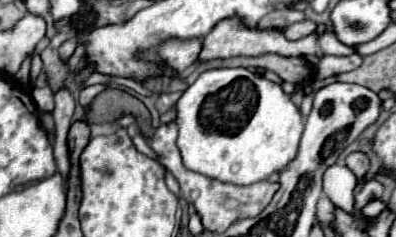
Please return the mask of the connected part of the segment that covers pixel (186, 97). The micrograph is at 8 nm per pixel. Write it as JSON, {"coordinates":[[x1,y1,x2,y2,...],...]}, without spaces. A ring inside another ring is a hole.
{"coordinates":[[237,67,237,69,211,69,211,71,205,71,199,75,199,79,189,85,189,89,181,95,181,99,177,101,175,105,177,109,177,127,179,127,179,139,177,139,177,147,181,151,181,157,183,157,183,165,195,173,201,173,205,177,211,177,211,179,219,179,219,181,225,181,225,183,233,183,233,185,251,185,251,183,257,183,257,181,263,181,267,179,271,173,275,171,283,171,287,167,287,163,297,155,297,147,299,147,299,139,301,139,301,133,303,133,303,117,299,113,299,109,291,103,291,97,287,93,283,93,281,85,273,83,273,81,267,81,263,75,255,73,255,71,249,71,249,69,243,69,243,67]]}

